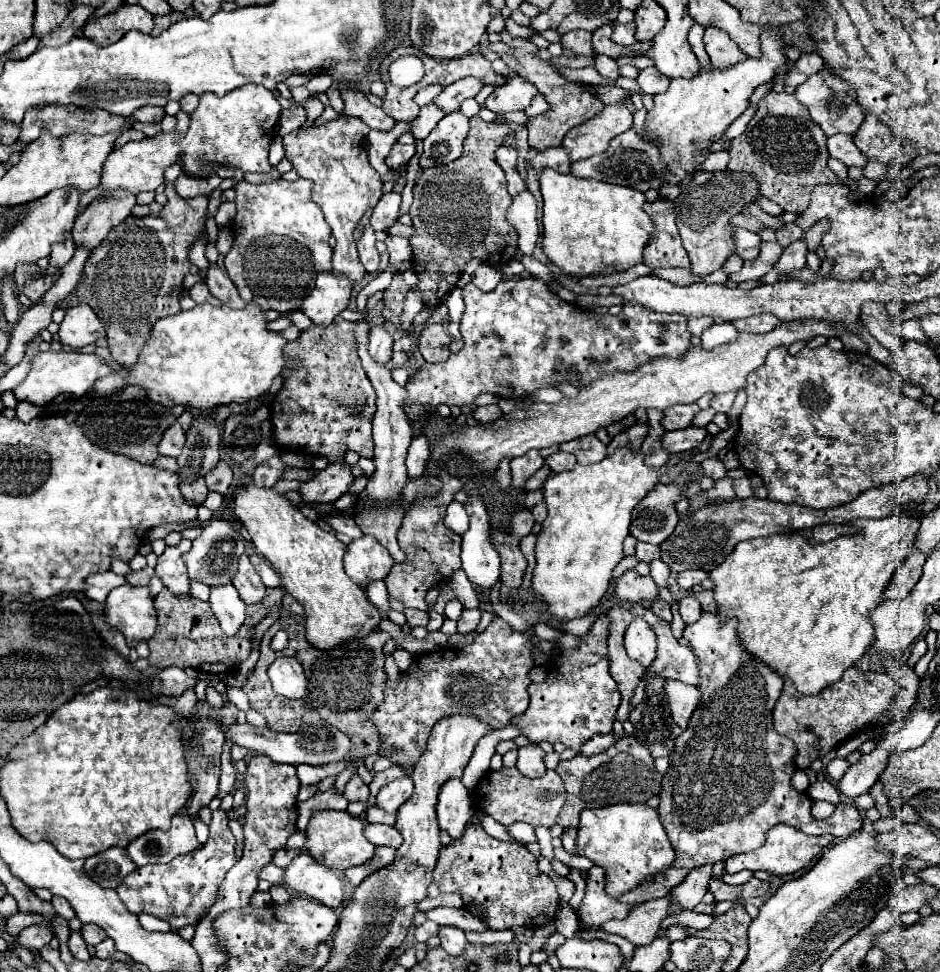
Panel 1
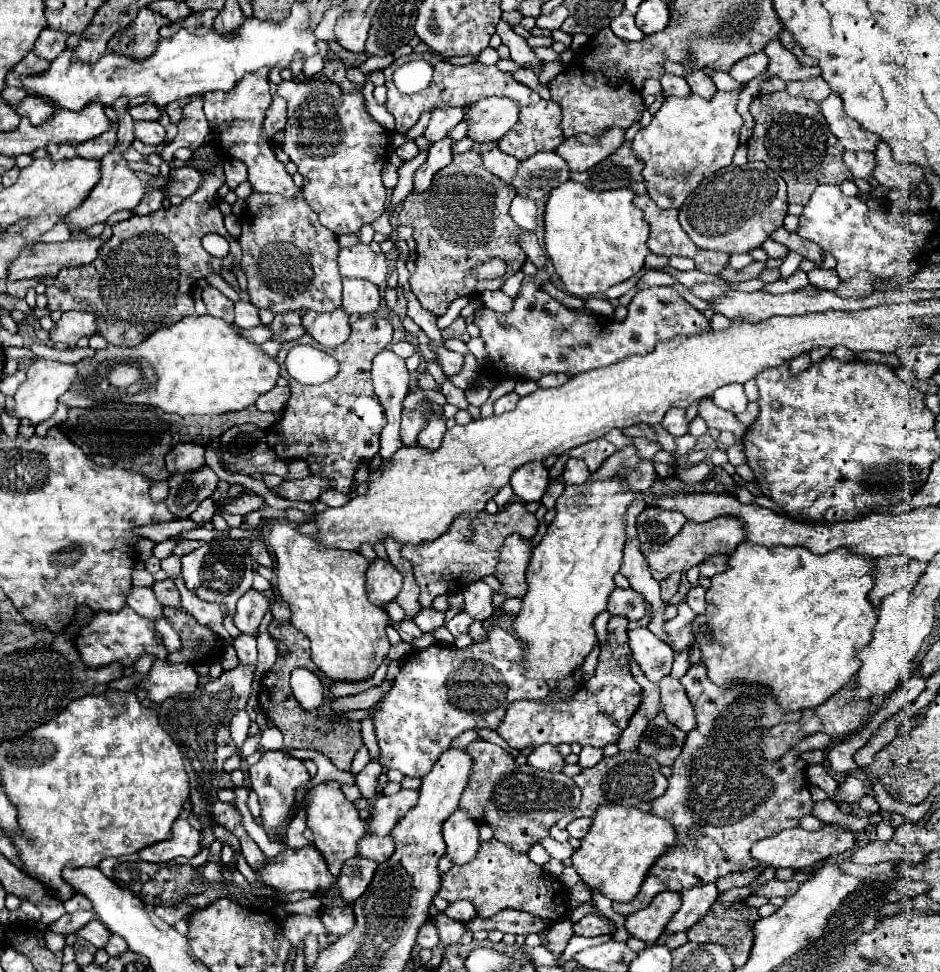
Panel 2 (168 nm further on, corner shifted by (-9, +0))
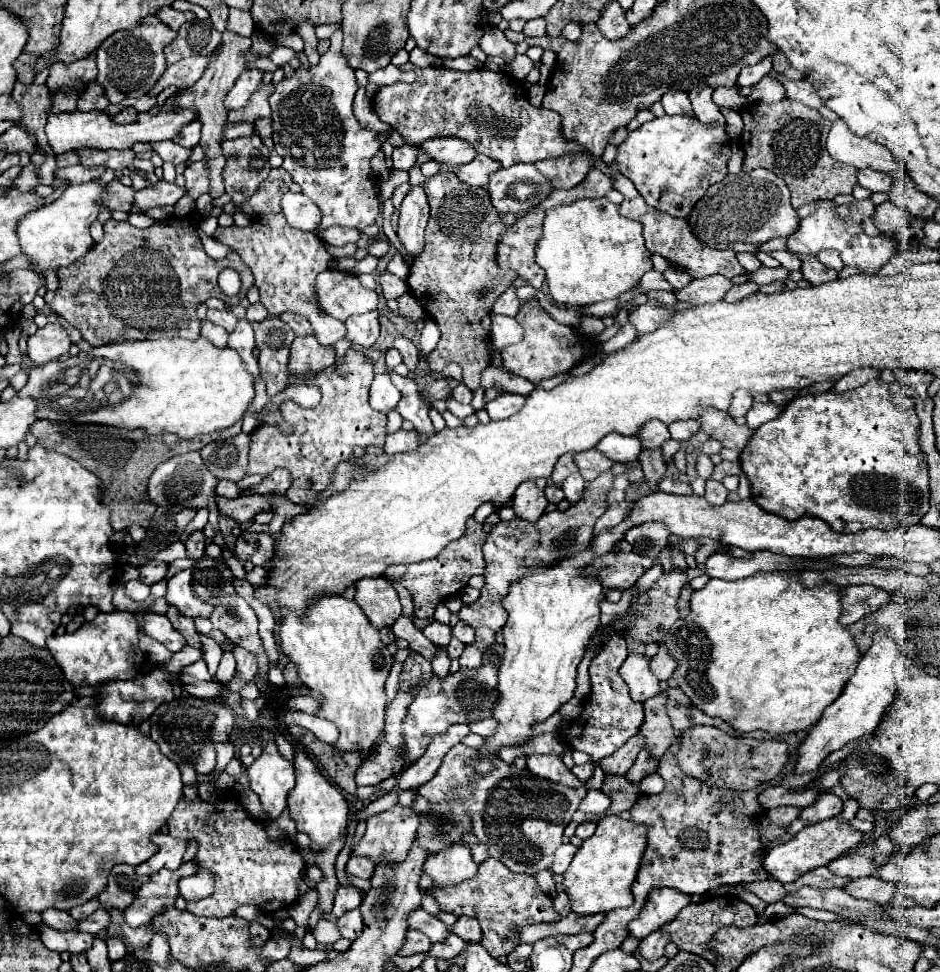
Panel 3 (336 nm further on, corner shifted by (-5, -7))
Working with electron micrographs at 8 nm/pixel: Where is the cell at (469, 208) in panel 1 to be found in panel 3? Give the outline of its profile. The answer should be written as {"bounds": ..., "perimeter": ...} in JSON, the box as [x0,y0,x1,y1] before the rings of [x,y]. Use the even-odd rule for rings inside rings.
{"bounds":[408,171,518,391],"perimeter":[[[440,171],[428,177],[424,189],[432,207],[426,227],[426,247],[408,275],[408,285],[440,329],[440,341],[428,355],[430,369],[440,373],[446,365],[456,363],[462,367],[464,383],[474,391],[480,387],[480,373],[490,365],[492,351],[490,331],[482,327],[482,317],[490,313],[490,305],[518,277],[514,271],[504,273],[496,265],[496,247],[506,225],[492,207],[488,191],[472,191],[472,187],[458,181],[454,173]],[[482,287],[490,287],[490,293],[484,299],[478,297]]]}

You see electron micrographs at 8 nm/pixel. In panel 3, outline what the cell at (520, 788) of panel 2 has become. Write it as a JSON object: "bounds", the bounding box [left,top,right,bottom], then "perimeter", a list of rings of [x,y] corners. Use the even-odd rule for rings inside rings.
{"bounds":[418,743,586,875],"perimeter":[[[462,743],[452,747],[438,773],[426,785],[418,787],[418,795],[428,801],[462,797],[472,813],[478,841],[488,847],[490,857],[502,861],[510,871],[536,875],[538,871],[550,869],[554,851],[562,845],[564,827],[572,821],[572,813],[586,797],[586,789],[572,789],[540,779],[528,769],[516,769],[500,759],[496,759],[496,767],[486,777],[478,777],[472,767],[466,765],[468,759],[470,747]]]}

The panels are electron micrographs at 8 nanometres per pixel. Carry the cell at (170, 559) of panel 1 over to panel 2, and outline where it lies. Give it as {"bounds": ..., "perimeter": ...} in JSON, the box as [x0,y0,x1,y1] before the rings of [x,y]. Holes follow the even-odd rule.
{"bounds":[176,578,226,638],"perimeter":[[[176,578],[176,588],[180,592],[180,598],[182,598],[182,608],[188,608],[190,614],[194,614],[194,618],[200,622],[200,624],[208,624],[208,626],[214,626],[220,636],[226,638],[226,632],[222,628],[222,618],[224,618],[224,610],[218,606],[218,604],[210,604],[210,602],[202,602],[198,600],[198,596],[194,592],[188,592],[186,584],[184,584],[184,578]]]}

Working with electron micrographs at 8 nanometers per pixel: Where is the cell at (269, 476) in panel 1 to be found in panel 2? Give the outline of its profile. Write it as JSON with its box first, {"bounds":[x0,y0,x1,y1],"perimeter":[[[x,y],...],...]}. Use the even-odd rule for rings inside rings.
{"bounds":[220,492,264,516],"perimeter":[[[248,492],[248,494],[242,494],[242,496],[234,498],[232,502],[224,504],[224,506],[220,508],[220,512],[240,514],[240,516],[244,516],[244,514],[248,514],[248,512],[252,512],[252,510],[262,508],[262,504],[264,504],[264,498],[262,498],[262,496],[258,496],[258,494],[250,494],[250,492]]]}

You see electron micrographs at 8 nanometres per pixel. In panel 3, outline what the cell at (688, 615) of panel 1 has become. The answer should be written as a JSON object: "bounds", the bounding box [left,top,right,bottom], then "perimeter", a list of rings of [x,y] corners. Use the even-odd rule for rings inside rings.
{"bounds":[650,645,676,681],"perimeter":[[[660,645],[660,647],[658,647],[658,655],[652,659],[650,667],[652,667],[652,673],[654,673],[660,681],[668,681],[668,679],[672,677],[674,669],[676,669],[676,661],[668,655],[666,647]]]}

